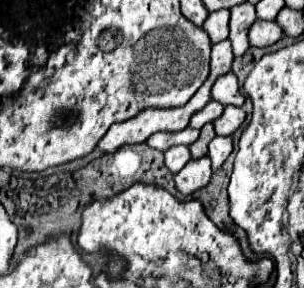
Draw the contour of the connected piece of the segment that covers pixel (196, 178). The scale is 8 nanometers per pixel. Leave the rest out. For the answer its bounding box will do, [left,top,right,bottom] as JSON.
[175,157,211,195]

